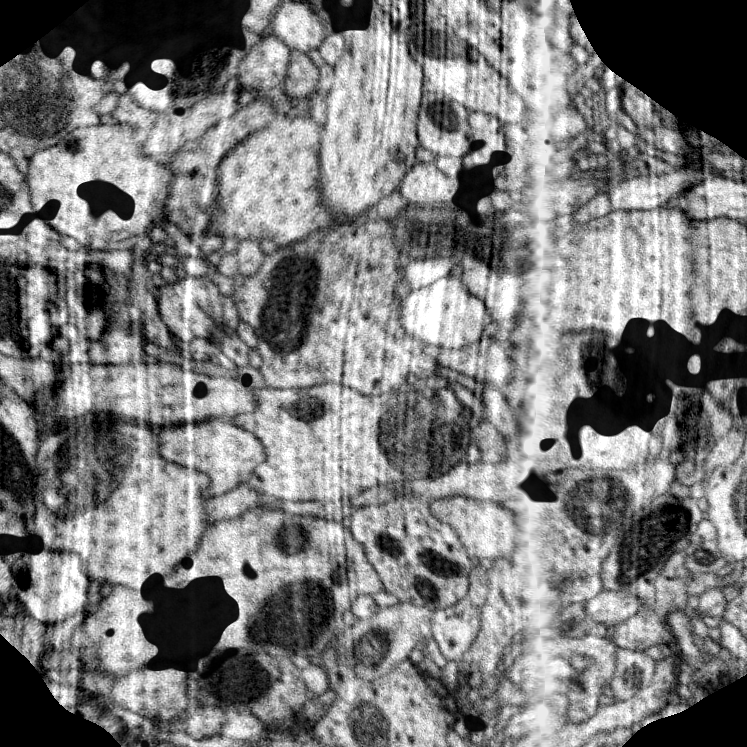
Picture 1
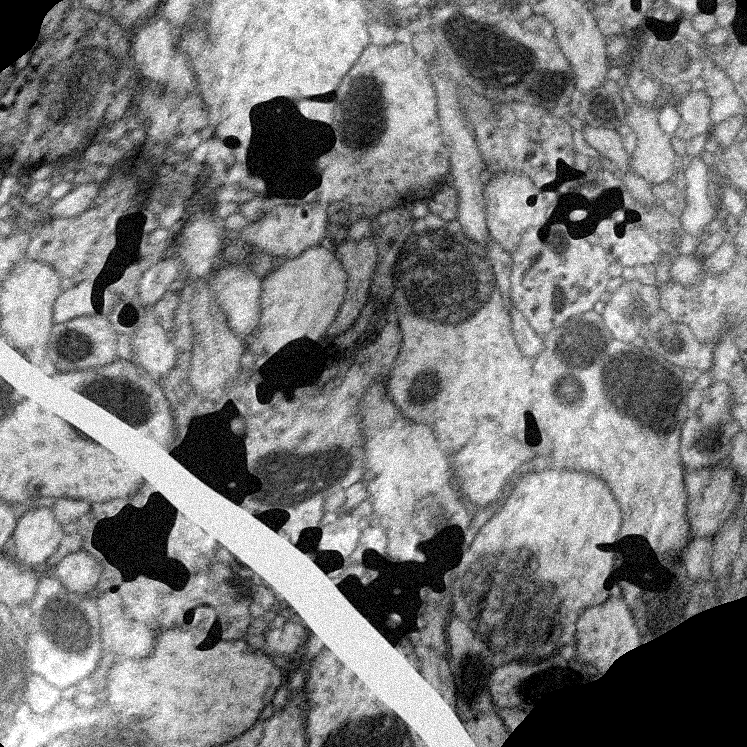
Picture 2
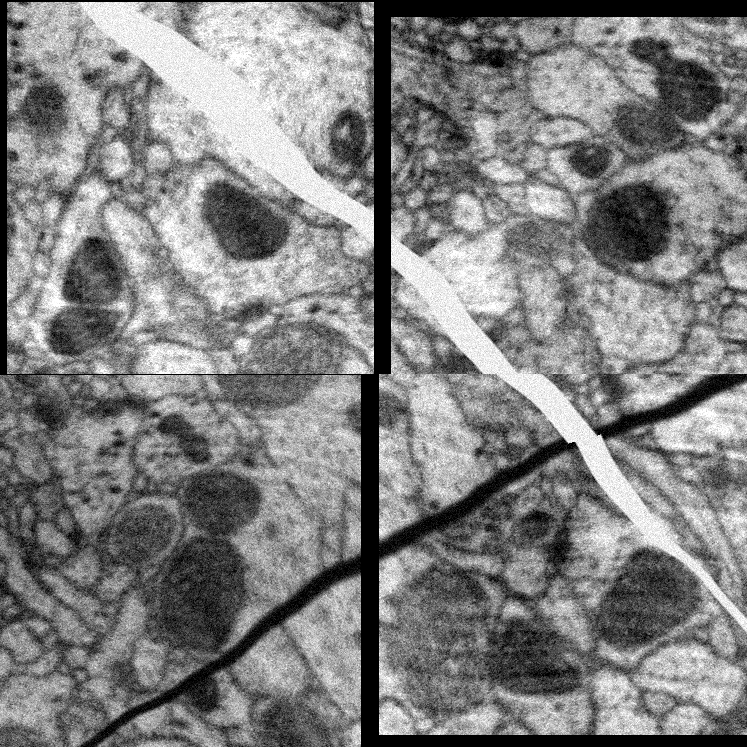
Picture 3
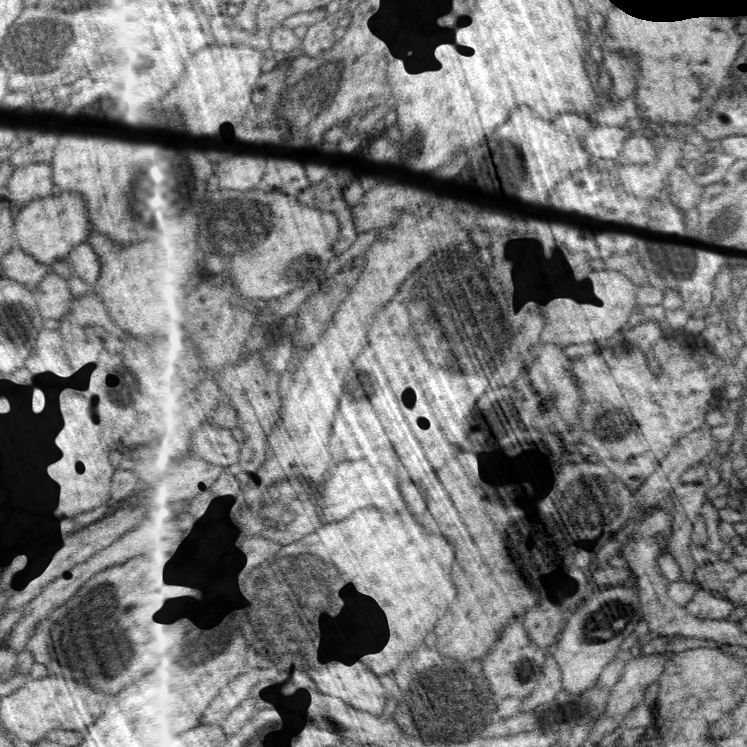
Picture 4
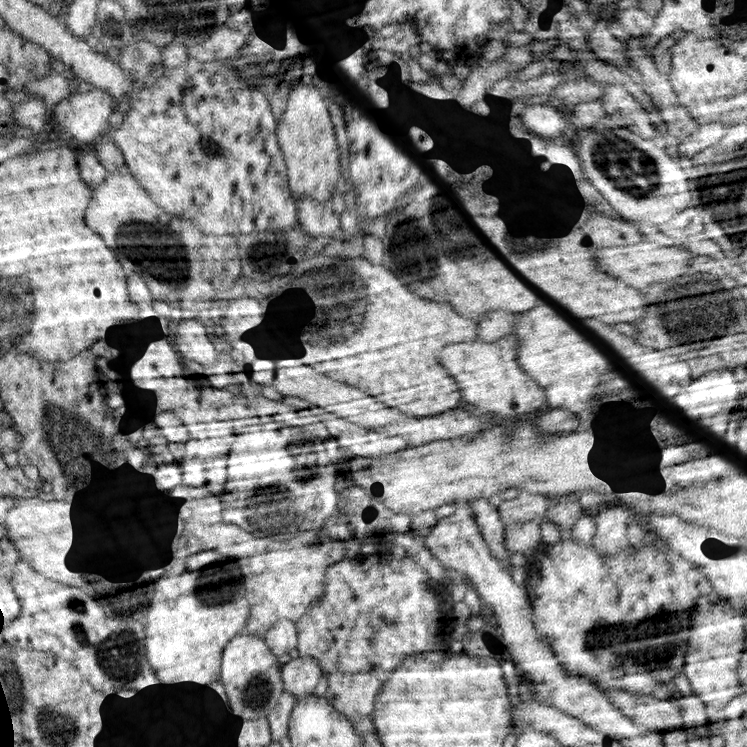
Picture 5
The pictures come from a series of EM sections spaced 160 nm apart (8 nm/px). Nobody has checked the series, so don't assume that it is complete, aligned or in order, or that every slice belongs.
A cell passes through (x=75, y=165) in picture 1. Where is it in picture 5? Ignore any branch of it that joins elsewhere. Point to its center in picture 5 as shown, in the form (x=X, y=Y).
(x=434, y=718)

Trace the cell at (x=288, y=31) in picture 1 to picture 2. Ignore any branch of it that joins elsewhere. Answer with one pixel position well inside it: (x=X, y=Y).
(x=37, y=534)

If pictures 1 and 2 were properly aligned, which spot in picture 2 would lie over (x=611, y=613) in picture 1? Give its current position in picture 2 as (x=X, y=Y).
(x=600, y=80)

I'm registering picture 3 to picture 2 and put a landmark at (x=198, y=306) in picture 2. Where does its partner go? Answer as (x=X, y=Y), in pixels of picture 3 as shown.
(x=502, y=212)

